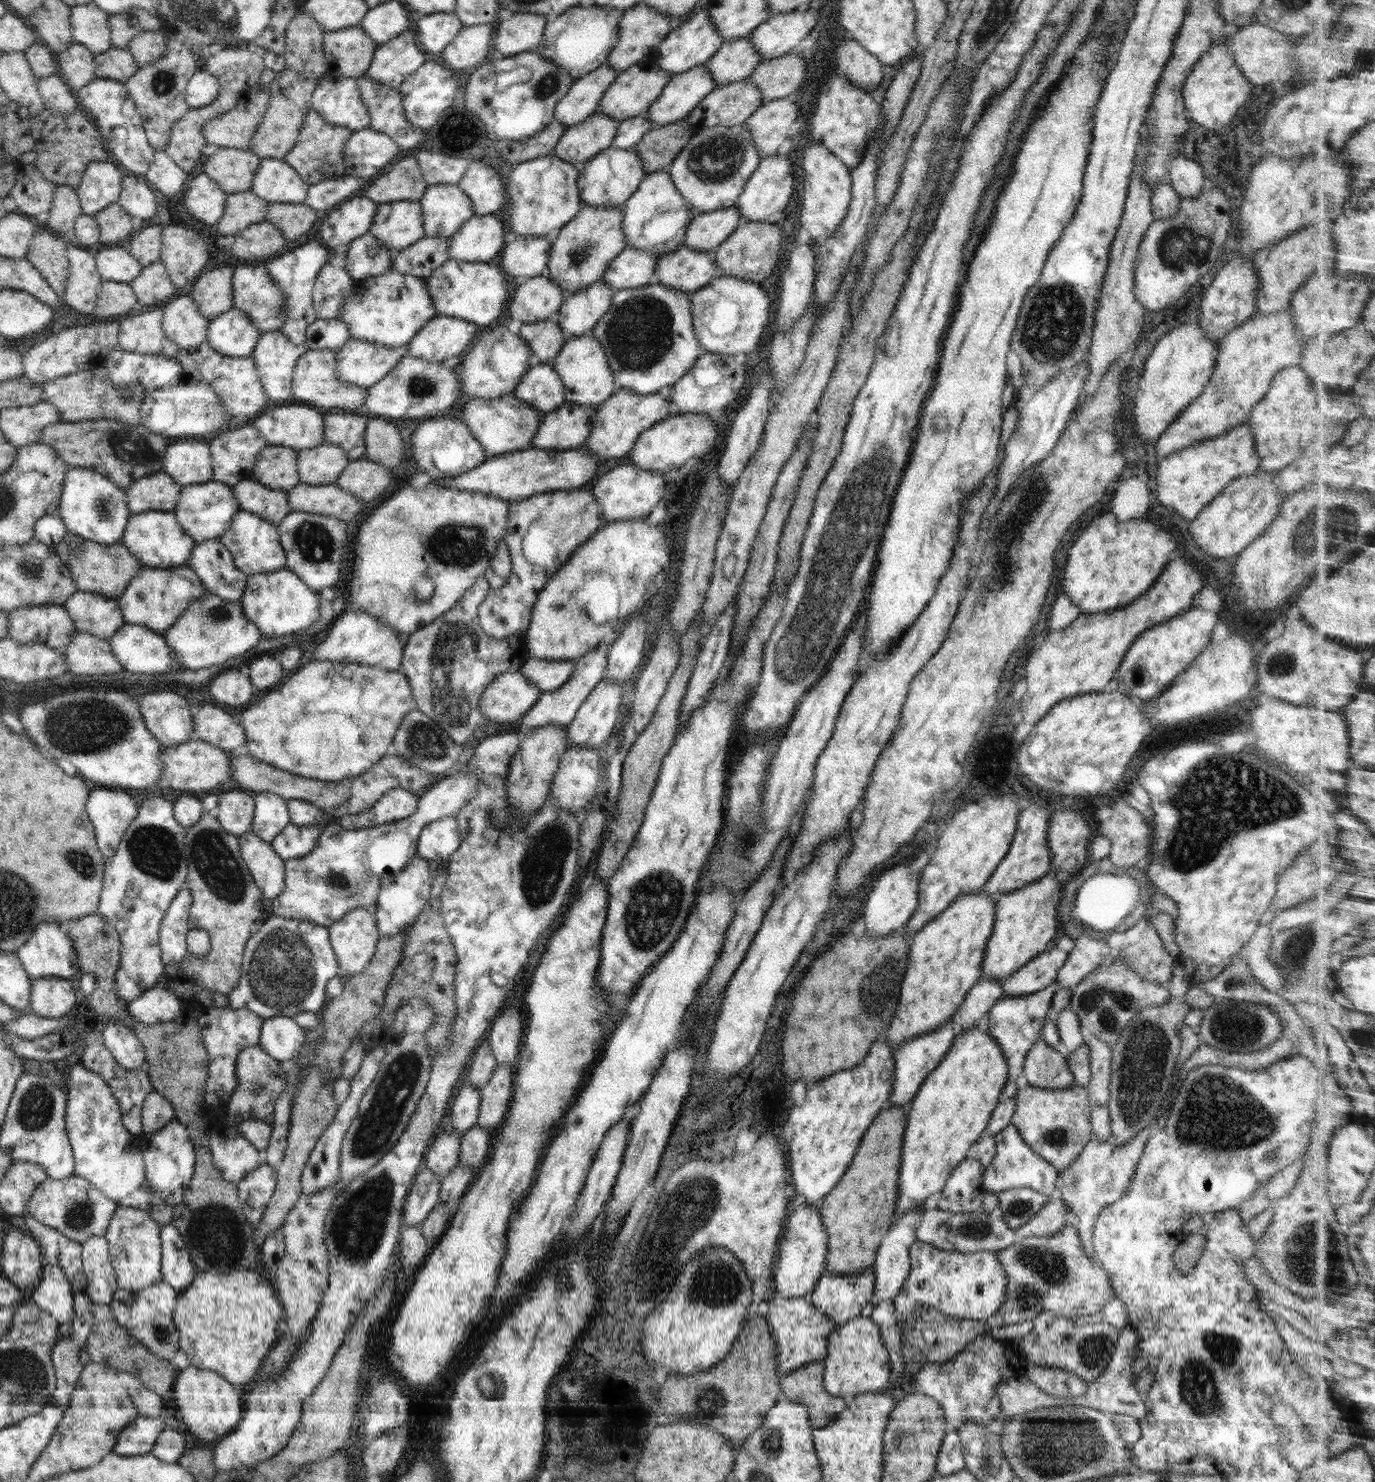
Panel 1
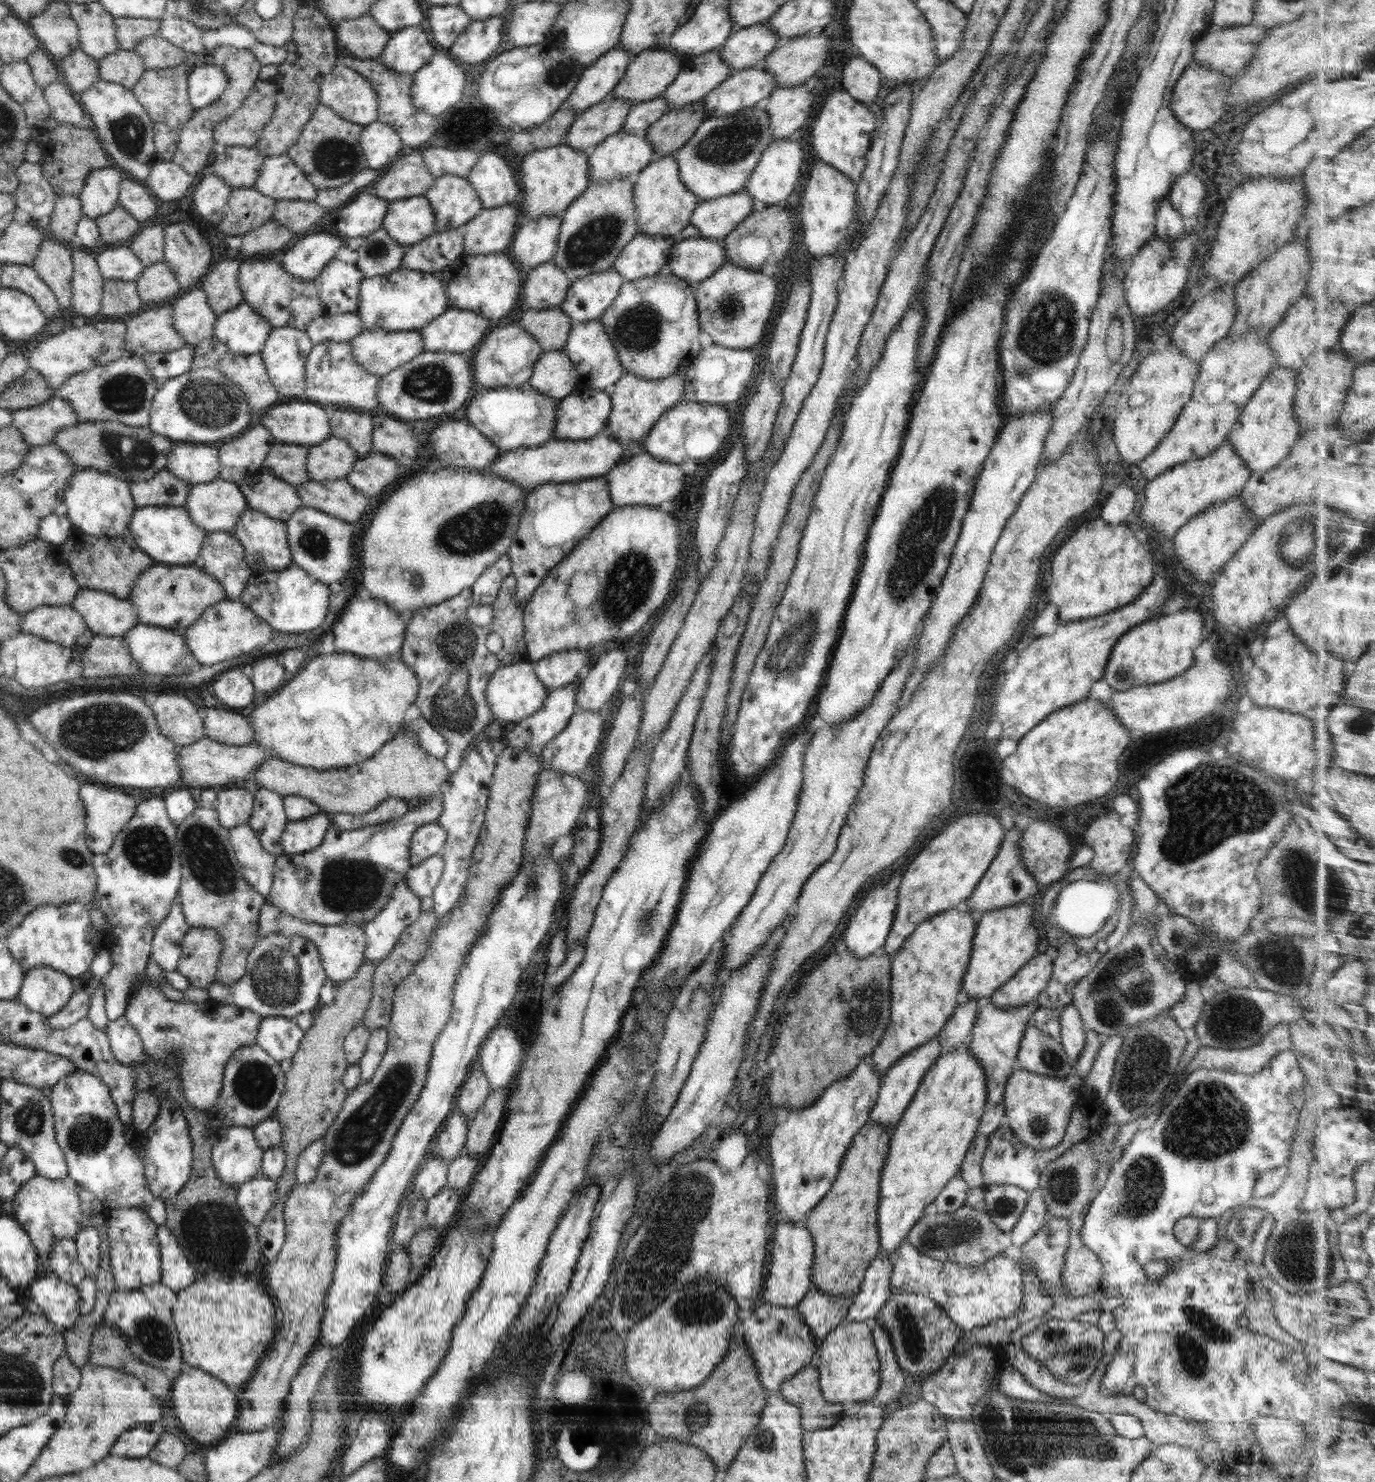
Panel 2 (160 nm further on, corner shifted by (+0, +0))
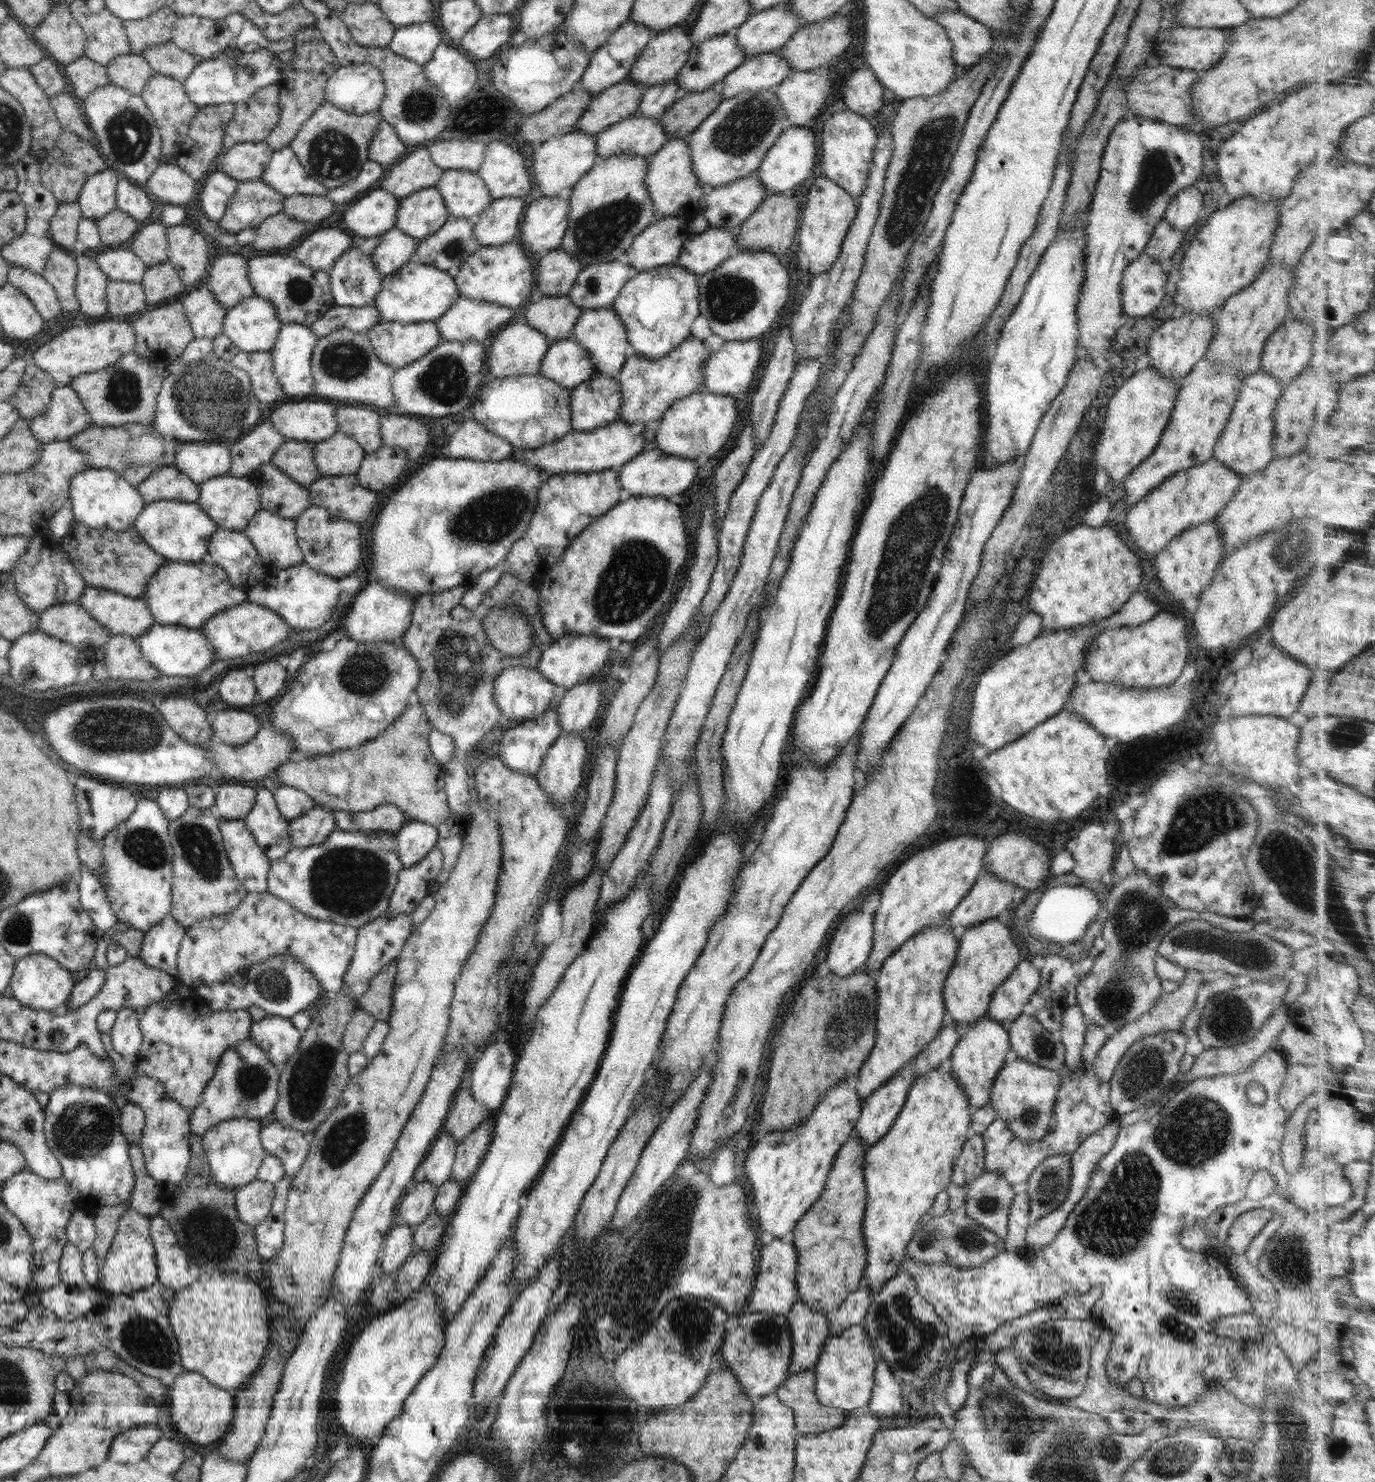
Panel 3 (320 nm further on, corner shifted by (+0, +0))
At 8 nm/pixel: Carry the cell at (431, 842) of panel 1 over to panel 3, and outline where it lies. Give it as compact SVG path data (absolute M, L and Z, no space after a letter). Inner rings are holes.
M409 820L395 834L395 853L404 867L418 864L437 844L438 830L430 824Z

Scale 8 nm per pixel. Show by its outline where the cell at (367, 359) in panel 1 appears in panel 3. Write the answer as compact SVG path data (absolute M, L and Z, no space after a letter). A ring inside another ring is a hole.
M380 320L365 335L370 340L370 346L375 350L378 358L388 366L394 367L395 370L426 356L442 342L435 322L402 324Z

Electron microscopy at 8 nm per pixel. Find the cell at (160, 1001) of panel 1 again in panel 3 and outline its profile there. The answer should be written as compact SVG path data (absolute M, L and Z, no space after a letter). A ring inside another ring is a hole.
M178 998L170 1006L152 1003L138 1018L143 1034L140 1050L134 1056L135 1066L146 1076L159 1080L169 1097L192 1110L199 1102L207 1082L213 1077L224 1050L249 1039L252 1017L244 1009L214 1011L202 1004L200 1010L191 999Z

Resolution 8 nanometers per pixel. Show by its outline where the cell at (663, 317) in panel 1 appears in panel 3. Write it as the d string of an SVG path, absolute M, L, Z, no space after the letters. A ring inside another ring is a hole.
M658 266L650 271L635 272L630 281L622 288L618 297L614 300L612 308L620 315L624 328L626 328L626 340L630 351L649 359L662 358L670 350L678 348L682 342L686 342L688 336L692 336L691 324L700 315L699 312L699 286L697 275L682 268L682 266ZM636 296L656 296L660 300L660 320L654 322L652 328L646 328L636 316Z

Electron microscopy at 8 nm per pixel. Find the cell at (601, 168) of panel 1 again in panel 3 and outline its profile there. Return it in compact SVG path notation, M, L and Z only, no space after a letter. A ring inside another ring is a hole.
M630 115L595 136L598 158L610 155L640 155L650 158L667 141L659 119Z

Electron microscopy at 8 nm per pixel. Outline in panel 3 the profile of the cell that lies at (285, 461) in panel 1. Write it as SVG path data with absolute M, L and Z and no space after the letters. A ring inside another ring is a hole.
M285 440L274 453L271 463L303 487L321 477L314 462L315 443Z

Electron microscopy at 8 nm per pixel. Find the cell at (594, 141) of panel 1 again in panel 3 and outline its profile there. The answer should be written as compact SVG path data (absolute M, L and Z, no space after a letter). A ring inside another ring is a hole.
M627 78L601 90L591 97L576 131L595 137L606 127L636 115L643 98L643 89L637 82Z

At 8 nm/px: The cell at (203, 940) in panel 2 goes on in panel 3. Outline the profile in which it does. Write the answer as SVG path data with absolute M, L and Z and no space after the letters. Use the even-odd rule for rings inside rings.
M248 891L242 902L230 912L214 918L197 920L189 927L185 927L185 931L185 937L182 938L177 952L177 967L178 981L189 988L195 990L199 986L222 982L236 973L246 973L251 966L266 962L271 956L291 954L316 977L324 998L327 993L335 993L343 988L343 976L349 969L357 941L357 927L310 918L268 891L258 893Z

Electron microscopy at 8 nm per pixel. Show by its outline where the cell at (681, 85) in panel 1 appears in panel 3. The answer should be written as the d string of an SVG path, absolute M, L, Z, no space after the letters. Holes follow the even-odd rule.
M734 36L708 37L690 49L675 82L688 93L719 87L726 74L737 69L744 59L744 51L737 45Z

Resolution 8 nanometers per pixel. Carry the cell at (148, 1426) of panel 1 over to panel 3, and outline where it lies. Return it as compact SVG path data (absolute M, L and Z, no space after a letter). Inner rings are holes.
M152 1425L152 1428L138 1428L134 1427L117 1434L114 1437L114 1442L110 1445L107 1458L114 1461L120 1462L120 1464L129 1463L136 1464L147 1457L154 1443L162 1436L160 1428L156 1428L156 1425Z

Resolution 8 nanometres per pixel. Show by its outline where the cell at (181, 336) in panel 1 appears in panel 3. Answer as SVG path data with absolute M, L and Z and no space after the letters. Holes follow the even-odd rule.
M191 288L190 294L184 296L180 303L195 338L213 340L223 334L223 322L227 310L216 302L210 289Z

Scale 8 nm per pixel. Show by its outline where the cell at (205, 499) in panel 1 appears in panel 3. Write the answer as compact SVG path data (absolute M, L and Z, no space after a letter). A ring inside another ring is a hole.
M228 474L201 482L196 504L202 507L217 527L232 531L242 531L253 520L255 514L263 509L258 487L250 480L250 476L235 477Z

